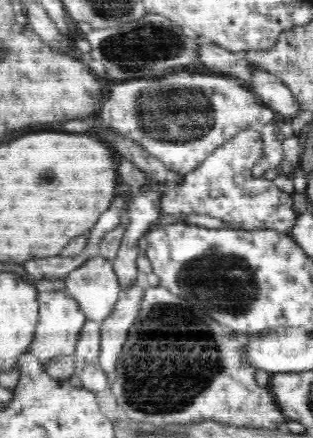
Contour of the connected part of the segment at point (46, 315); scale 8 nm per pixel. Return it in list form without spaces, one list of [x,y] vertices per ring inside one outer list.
[[[65,290],[41,292],[37,297],[39,320],[34,333],[34,340],[30,346],[30,353],[34,354],[36,359],[40,359],[45,366],[53,358],[75,355],[79,334],[87,318],[80,309],[80,305]]]

